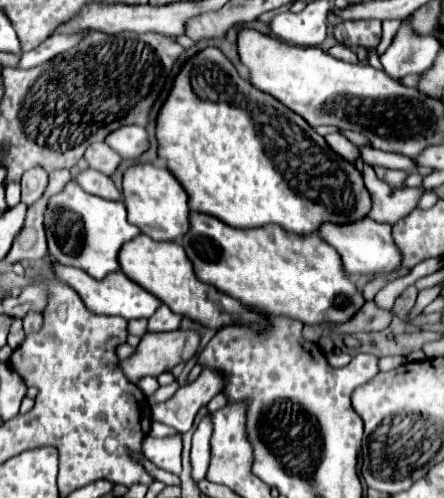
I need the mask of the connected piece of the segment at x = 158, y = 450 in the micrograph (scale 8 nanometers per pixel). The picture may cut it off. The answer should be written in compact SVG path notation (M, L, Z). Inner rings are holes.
M174 434L172 438L146 438L142 442L144 456L158 468L180 474L180 454L182 454L182 436Z

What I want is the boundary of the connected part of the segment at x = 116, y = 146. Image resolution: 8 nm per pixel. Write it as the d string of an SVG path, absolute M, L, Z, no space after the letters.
M124 126L106 136L106 144L122 158L136 160L148 148L148 134L140 126Z

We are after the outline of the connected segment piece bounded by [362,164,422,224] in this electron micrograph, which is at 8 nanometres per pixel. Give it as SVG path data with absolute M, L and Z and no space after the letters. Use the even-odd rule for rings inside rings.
M364 166L364 184L372 198L372 208L368 216L376 222L388 222L396 224L396 220L404 218L410 210L416 208L422 190L420 188L392 188L384 182L380 182L374 174L372 166Z

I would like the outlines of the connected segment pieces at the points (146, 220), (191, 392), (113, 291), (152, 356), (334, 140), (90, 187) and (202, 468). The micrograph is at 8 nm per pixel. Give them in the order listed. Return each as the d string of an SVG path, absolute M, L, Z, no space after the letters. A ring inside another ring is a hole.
M134 164L124 172L122 194L128 210L128 222L138 226L140 232L152 240L176 240L188 232L188 196L168 168L154 164Z
M204 368L192 384L176 390L170 400L152 406L152 418L166 426L172 426L178 432L188 432L192 428L196 412L208 404L212 396L222 392L224 386L226 376L222 372Z
M52 262L50 268L52 268L56 280L60 280L60 282L68 284L72 290L76 290L78 296L84 300L84 304L88 308L92 308L92 312L100 312L100 314L108 314L108 316L122 316L126 320L132 320L132 318L150 318L152 312L156 312L156 308L160 306L160 300L156 300L156 296L152 296L150 292L140 288L136 282L126 278L122 272L110 272L108 276L104 276L104 280L96 280L96 278L88 276L84 270L74 268L74 266L64 266L60 262Z
M172 330L158 334L144 334L134 356L122 360L120 366L130 382L144 376L160 376L180 362L188 362L200 344L196 330Z
M340 132L328 134L328 136L326 136L326 142L328 142L328 146L330 146L338 156L342 156L344 160L348 160L348 162L352 162L352 164L360 158L360 150L358 150L344 134L340 134Z
M86 168L82 174L78 174L74 178L86 192L90 194L96 194L100 198L106 198L106 200L120 200L122 194L118 192L118 188L114 186L114 182L102 174L102 172L96 172L92 168Z
M208 412L198 424L198 432L192 436L192 478L198 482L206 476L210 464L210 436L212 436L212 414Z

